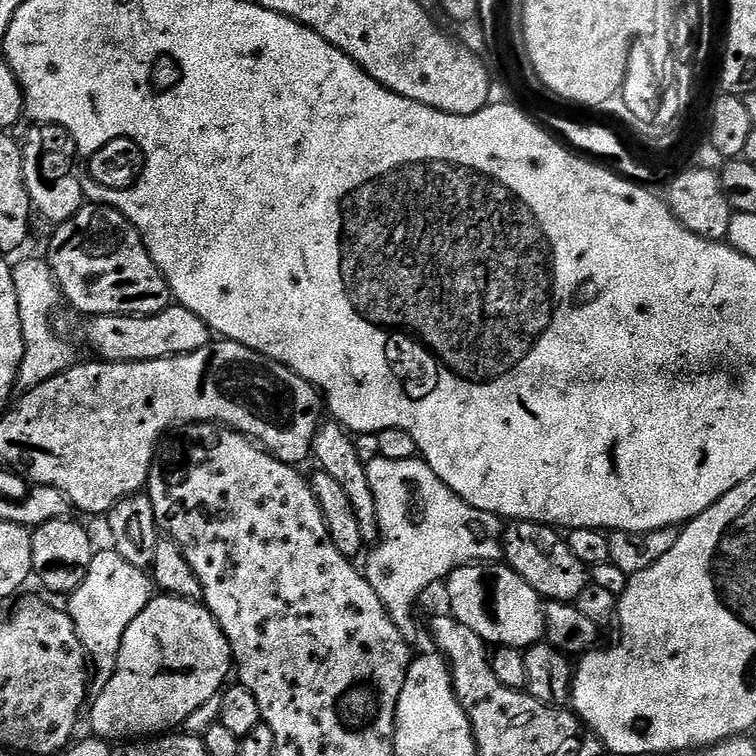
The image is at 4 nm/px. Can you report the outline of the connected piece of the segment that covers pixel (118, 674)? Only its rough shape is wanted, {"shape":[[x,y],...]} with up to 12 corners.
{"shape":[[157,595],[92,704],[109,742],[179,729],[218,696],[232,643]]}

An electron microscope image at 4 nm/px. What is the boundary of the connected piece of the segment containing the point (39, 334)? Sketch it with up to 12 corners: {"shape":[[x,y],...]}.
{"shape":[[47,259],[12,269],[24,334],[16,388],[72,367],[52,329],[62,297]]}

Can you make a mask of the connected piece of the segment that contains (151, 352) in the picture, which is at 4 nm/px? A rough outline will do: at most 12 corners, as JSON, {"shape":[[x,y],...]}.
{"shape":[[173,303],[153,316],[93,316],[84,336],[104,362],[202,350],[214,333]]}

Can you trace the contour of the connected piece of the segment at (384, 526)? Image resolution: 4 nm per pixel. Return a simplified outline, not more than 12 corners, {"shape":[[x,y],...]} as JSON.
{"shape":[[423,459],[367,465],[380,538],[362,571],[402,638],[412,603],[506,524]]}

